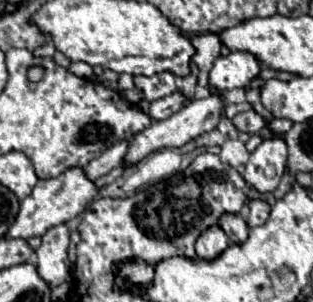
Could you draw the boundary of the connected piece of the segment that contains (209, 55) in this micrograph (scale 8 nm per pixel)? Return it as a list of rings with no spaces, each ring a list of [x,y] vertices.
[[[199,34],[199,36],[191,36],[189,42],[195,46],[195,54],[193,54],[193,62],[199,68],[199,84],[209,88],[209,92],[213,94],[223,94],[221,90],[215,90],[209,86],[207,76],[209,70],[213,66],[213,62],[219,58],[219,50],[221,50],[221,40],[215,34]]]

